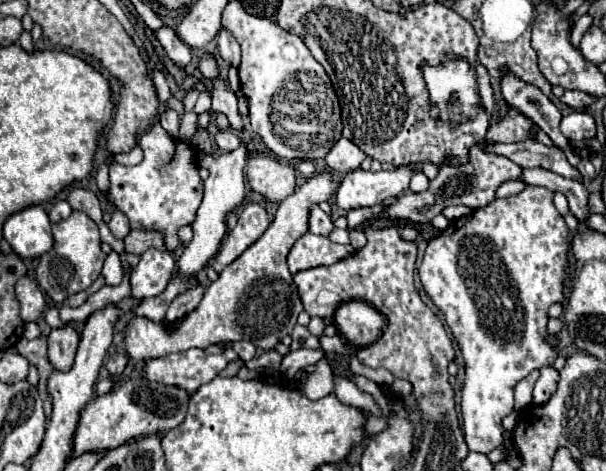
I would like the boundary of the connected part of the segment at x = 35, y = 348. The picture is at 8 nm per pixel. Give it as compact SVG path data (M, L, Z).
M42 334L36 340L26 340L26 344L16 344L16 350L26 356L36 368L38 368L38 376L40 376L40 384L38 384L38 394L42 398L44 404L44 412L46 418L50 420L50 412L52 412L52 396L48 392L48 378L52 376L52 364L48 362L48 344L46 344L46 336Z

